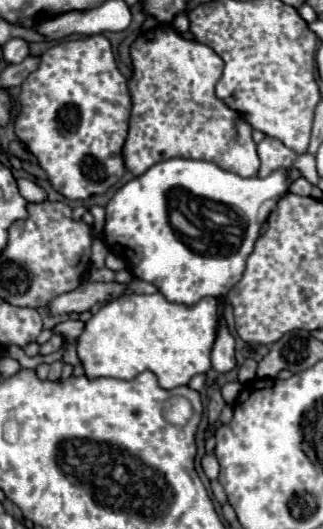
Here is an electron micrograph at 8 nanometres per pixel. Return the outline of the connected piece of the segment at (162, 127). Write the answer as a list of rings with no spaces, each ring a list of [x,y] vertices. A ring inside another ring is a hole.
[[[157,23],[153,29],[145,31],[131,45],[133,59],[133,79],[129,81],[129,91],[133,99],[129,135],[123,147],[125,167],[137,177],[143,175],[151,165],[181,157],[181,159],[203,159],[217,163],[217,167],[237,173],[241,177],[253,177],[259,171],[257,145],[251,137],[253,129],[249,121],[235,109],[231,109],[223,99],[215,95],[215,85],[223,71],[223,59],[205,43],[189,41],[181,37],[173,25]]]

